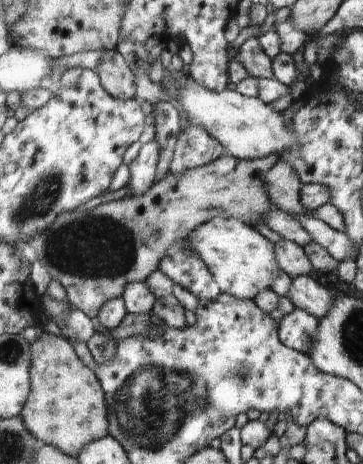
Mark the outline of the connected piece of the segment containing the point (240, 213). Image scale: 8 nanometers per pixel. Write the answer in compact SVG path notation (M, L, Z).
M224 153L218 160L202 168L190 169L183 175L169 173L144 193L128 195L119 201L104 202L94 209L66 211L60 213L46 227L45 232L28 239L37 252L37 259L46 267L50 279L58 281L66 291L67 301L72 308L86 313L96 321L106 301L121 297L125 289L136 281L149 280L160 269L161 261L178 240L186 239L194 229L215 218L235 218L249 226L265 220L266 213L274 206L269 199L264 178L279 161L276 153L254 160L242 160Z

